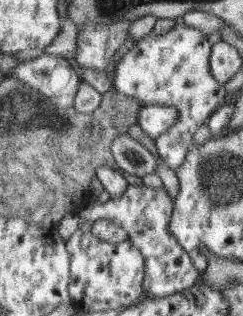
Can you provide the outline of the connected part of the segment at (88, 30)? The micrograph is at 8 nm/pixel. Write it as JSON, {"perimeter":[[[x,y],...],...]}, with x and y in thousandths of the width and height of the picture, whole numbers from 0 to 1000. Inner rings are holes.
{"perimeter":[[[486,63],[449,82],[350,79],[329,85],[321,174],[300,196],[317,212],[412,218],[469,250],[481,206],[469,171],[527,127],[527,89],[547,63]]]}

